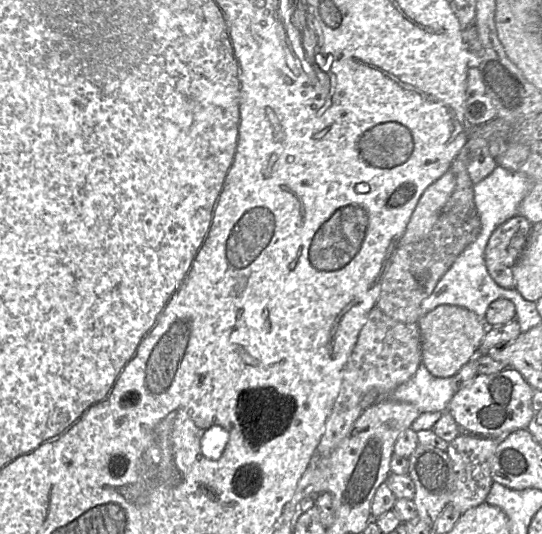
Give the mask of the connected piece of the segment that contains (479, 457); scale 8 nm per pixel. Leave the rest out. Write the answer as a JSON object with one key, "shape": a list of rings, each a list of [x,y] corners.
{"shape":[[[461,432],[448,443],[446,452],[451,459],[454,472],[453,492],[449,504],[461,513],[486,502],[494,481],[491,476],[491,466],[498,444],[494,438],[467,432]]]}

